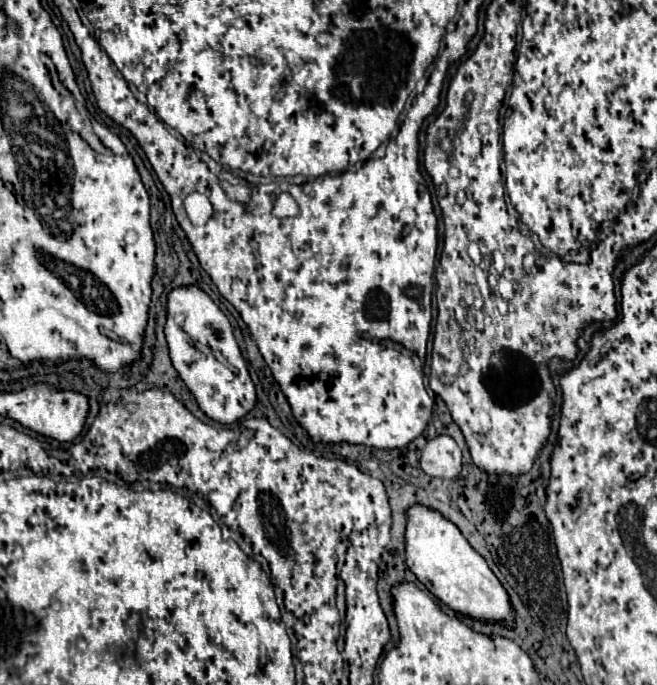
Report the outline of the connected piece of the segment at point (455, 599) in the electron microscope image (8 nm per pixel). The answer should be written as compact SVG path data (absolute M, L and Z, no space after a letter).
M420 504L408 510L406 564L416 578L452 610L478 620L502 620L508 626L514 624L514 612L506 590L488 568L486 560L440 512L428 510Z

